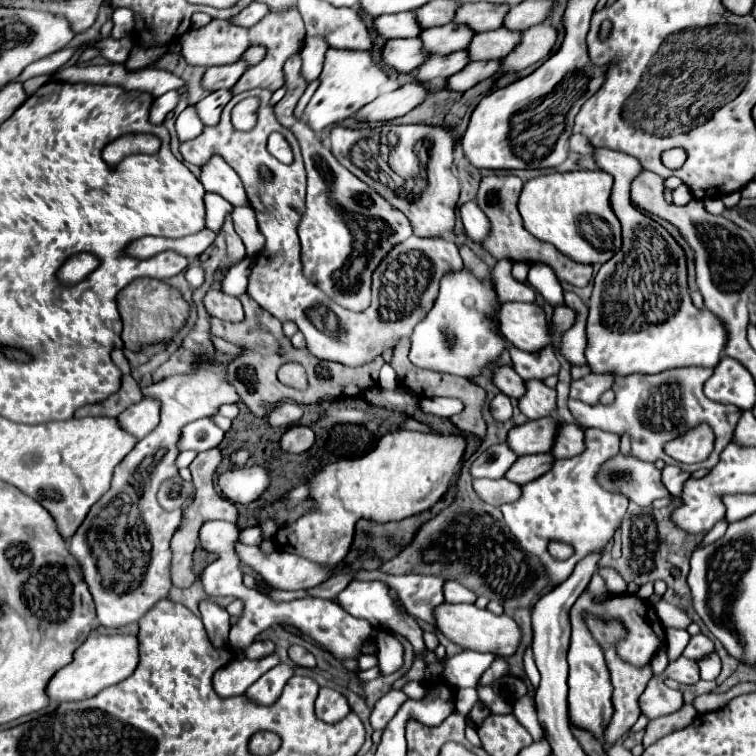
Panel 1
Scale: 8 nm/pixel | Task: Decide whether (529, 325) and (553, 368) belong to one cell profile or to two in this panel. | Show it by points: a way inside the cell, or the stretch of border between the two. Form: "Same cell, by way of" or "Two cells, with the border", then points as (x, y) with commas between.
Two cells, with the border (508, 344), (532, 354), (541, 353), (548, 346), (552, 346)

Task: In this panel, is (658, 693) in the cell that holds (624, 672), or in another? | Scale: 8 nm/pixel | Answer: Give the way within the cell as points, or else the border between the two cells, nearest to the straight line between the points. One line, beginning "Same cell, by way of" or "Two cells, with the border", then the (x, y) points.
Two cells, with the border (642, 714), (640, 708), (640, 698), (641, 695), (645, 692), (645, 689), (647, 688), (649, 681), (654, 676)

